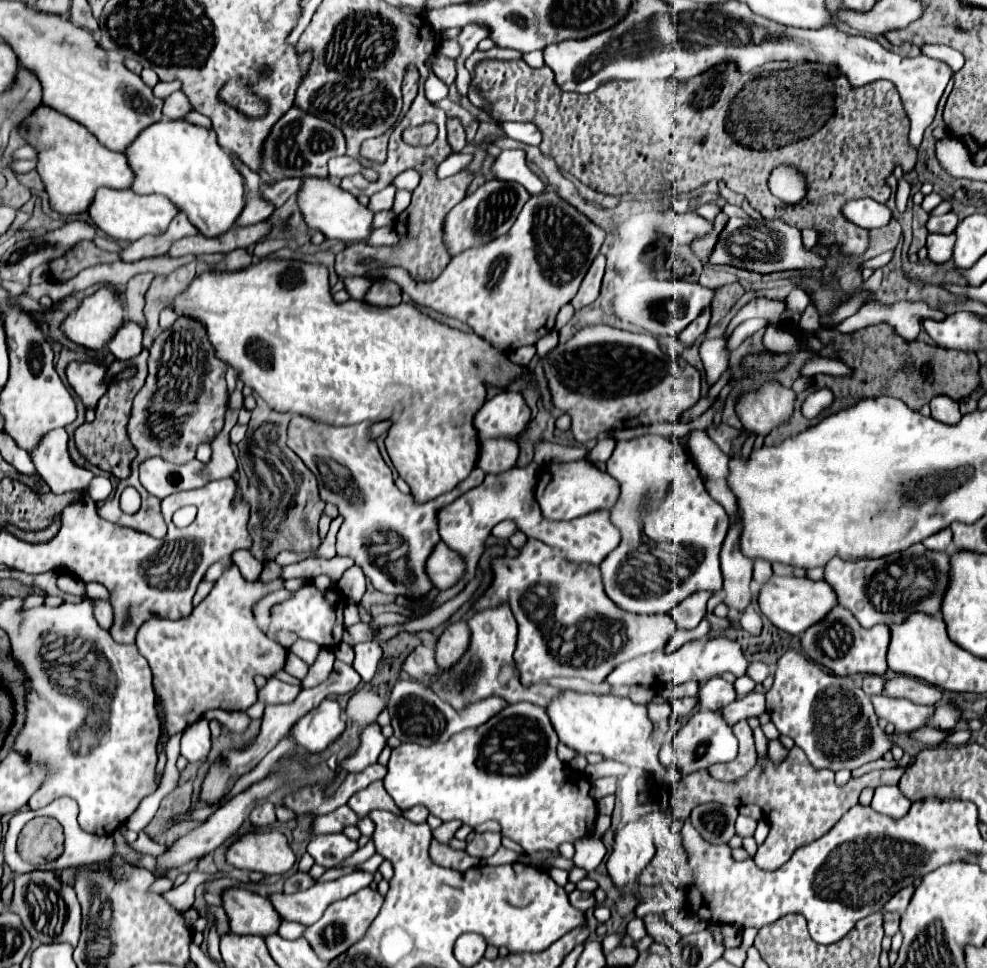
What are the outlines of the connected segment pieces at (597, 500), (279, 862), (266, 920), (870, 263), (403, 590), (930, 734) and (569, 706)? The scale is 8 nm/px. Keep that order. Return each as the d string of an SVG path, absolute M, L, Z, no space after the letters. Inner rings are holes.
M580 459L580 461L550 465L538 479L536 501L540 503L540 509L544 511L546 519L568 521L598 509L610 509L616 503L618 493L620 493L618 483L608 473L600 471L594 463Z
M260 829L250 831L234 841L226 851L226 863L244 871L278 875L290 871L290 867L296 863L296 857L280 831Z
M230 887L222 893L222 907L230 921L230 931L236 935L270 935L278 931L280 915L266 897L260 897L244 887Z
M893 251L885 252L881 255L878 255L872 259L864 261L858 269L859 273L862 273L864 269L869 268L872 270L876 270L887 263L890 262L893 256Z
M294 415L290 425L288 425L288 441L286 443L304 461L304 465L318 477L320 499L324 503L332 503L338 507L338 513L342 517L342 525L340 525L340 531L336 535L336 553L354 559L354 563L372 581L374 589L378 589L382 593L420 599L432 589L432 583L424 573L424 563L426 563L428 555L432 553L434 545L440 541L438 511L442 507L450 505L452 501L456 501L464 491L478 487L484 481L484 471L476 467L468 475L468 479L464 479L460 485L456 485L456 489L452 489L450 493L444 493L444 495L436 497L434 501L416 503L412 499L412 495L400 493L398 487L394 485L392 471L384 463L376 443L368 439L368 429L370 429L370 423L336 427L336 425L316 423L316 421L308 421L306 417ZM330 459L350 469L352 481L356 483L356 493L350 499L346 499L334 491L328 491L328 487L322 485L320 463L330 461ZM376 529L394 531L402 539L406 549L402 549L400 557L388 559L388 555L384 555L382 561L376 561L374 557L370 559L370 553L366 549L366 541L372 537L372 533Z
M923 728L917 731L913 731L910 735L912 740L921 741L929 746L938 746L944 743L949 733L941 732L933 728Z
M560 691L546 707L546 713L556 727L560 743L572 747L580 755L600 753L608 759L632 765L656 761L660 747L654 743L654 725L646 715L646 705L634 703L616 695L594 695L578 691Z

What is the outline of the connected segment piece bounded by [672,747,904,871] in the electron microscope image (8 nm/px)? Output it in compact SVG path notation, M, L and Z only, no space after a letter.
M792 747L780 765L772 763L772 759L768 759L768 755L766 757L758 755L758 759L760 761L754 765L754 769L748 771L748 775L744 775L744 779L740 779L736 783L716 781L708 771L696 771L692 775L686 775L682 779L682 785L672 791L672 809L674 809L676 819L686 821L690 811L696 805L706 803L706 801L718 801L718 803L734 805L734 807L738 807L738 803L750 803L750 801L756 803L764 811L764 817L768 819L770 835L758 847L754 861L760 869L768 869L768 871L782 867L798 847L802 847L810 841L816 841L824 833L828 833L828 829L832 829L832 825L852 805L856 805L858 795L864 787L898 785L902 773L904 773L904 769L870 771L868 775L864 775L860 779L850 779L846 783L846 787L838 787L834 783L834 773L830 769L816 771L808 763L808 759L800 747Z

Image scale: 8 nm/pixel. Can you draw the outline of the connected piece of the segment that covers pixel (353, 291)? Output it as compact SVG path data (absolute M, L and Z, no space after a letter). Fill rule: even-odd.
M348 276L341 279L345 285L346 291L351 298L360 300L364 299L364 295L372 285L372 281L362 277Z

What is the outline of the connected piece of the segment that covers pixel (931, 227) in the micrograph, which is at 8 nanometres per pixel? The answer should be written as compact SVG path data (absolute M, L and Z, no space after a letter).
M946 213L946 215L932 215L928 221L926 221L926 229L928 233L952 233L958 225L958 215L956 213Z

